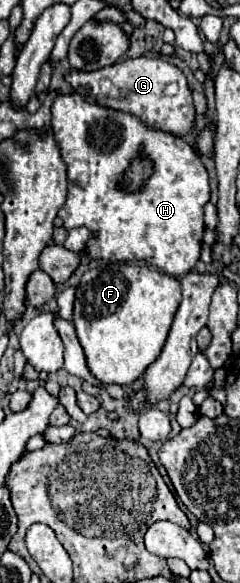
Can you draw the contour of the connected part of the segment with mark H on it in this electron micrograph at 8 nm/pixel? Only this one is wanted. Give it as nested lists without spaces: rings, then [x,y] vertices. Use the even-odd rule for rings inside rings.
[[[71,92],[71,94],[61,94],[53,108],[51,108],[51,126],[53,126],[53,136],[55,136],[55,142],[59,146],[59,152],[61,152],[61,158],[67,166],[67,178],[69,182],[77,180],[79,184],[69,184],[69,190],[67,190],[67,202],[61,206],[59,210],[59,218],[63,220],[63,226],[67,230],[73,230],[73,228],[79,228],[79,226],[87,226],[93,234],[97,234],[97,238],[89,238],[87,242],[87,254],[93,258],[93,260],[111,260],[111,262],[139,262],[139,260],[145,260],[149,266],[161,270],[161,272],[167,272],[171,276],[183,276],[187,272],[191,272],[199,260],[199,254],[201,254],[201,238],[203,238],[203,230],[205,230],[205,224],[203,224],[203,206],[209,202],[209,174],[203,166],[203,162],[199,160],[199,156],[195,154],[195,150],[179,136],[173,136],[173,134],[167,134],[167,132],[161,132],[161,130],[151,130],[147,128],[145,124],[141,124],[135,116],[127,114],[127,112],[117,112],[117,110],[111,110],[111,108],[103,108],[95,102],[85,102],[83,100],[83,94],[79,92]],[[139,150],[145,152],[145,156],[149,160],[153,160],[153,166],[155,166],[155,172],[151,174],[151,178],[145,182],[143,190],[141,192],[125,192],[121,188],[121,178],[125,174],[125,170],[129,168],[131,160],[139,154]]]

